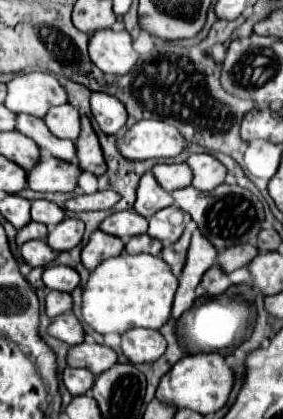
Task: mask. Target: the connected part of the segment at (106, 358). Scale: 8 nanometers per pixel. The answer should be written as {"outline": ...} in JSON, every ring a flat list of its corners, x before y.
{"outline":[[79,343,67,351,69,367,83,367,83,369,89,369,93,375,103,373,105,369,109,369,115,363,117,363,117,353,105,345]]}

